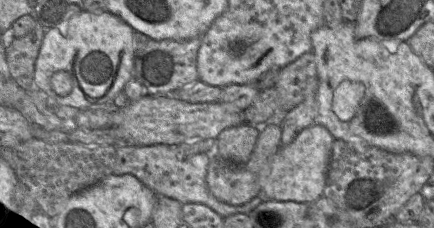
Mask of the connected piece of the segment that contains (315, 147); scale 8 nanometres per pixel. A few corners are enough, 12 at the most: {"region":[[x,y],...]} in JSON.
{"region":[[317,123],[270,160],[265,199],[323,196],[334,137]]}

